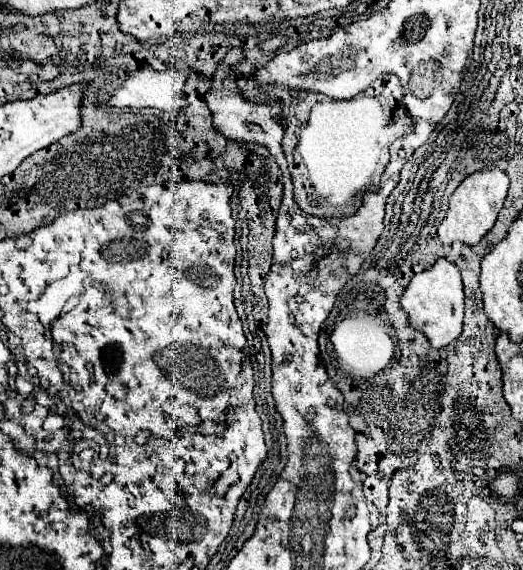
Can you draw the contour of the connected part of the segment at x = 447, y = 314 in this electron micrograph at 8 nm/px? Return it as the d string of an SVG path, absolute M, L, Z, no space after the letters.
M439 258L429 270L413 276L399 302L405 314L409 316L409 324L427 336L433 350L445 348L461 334L463 310L465 310L461 274L459 268L447 262L445 258Z

